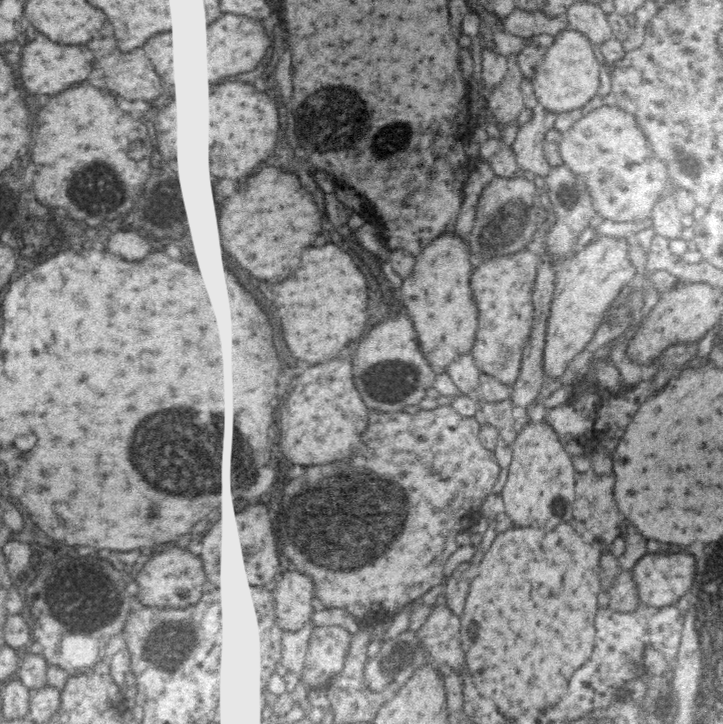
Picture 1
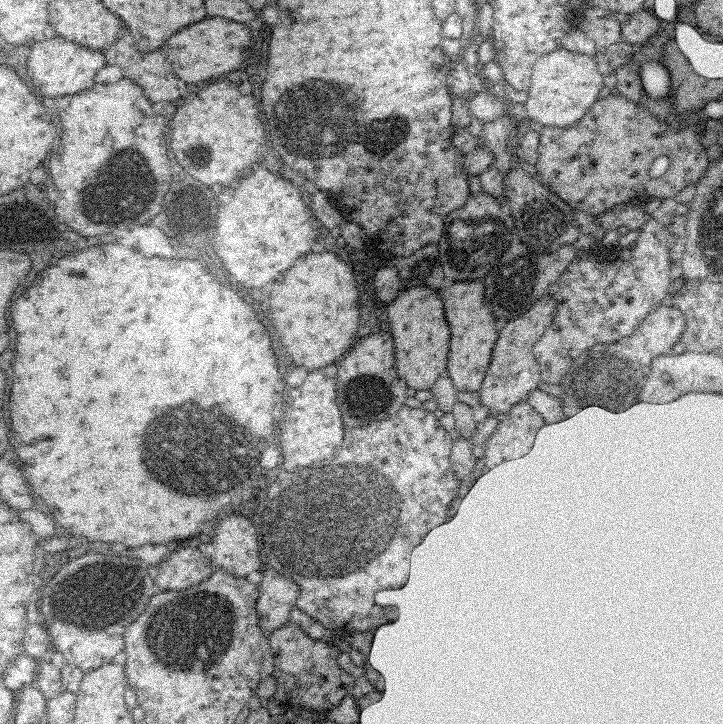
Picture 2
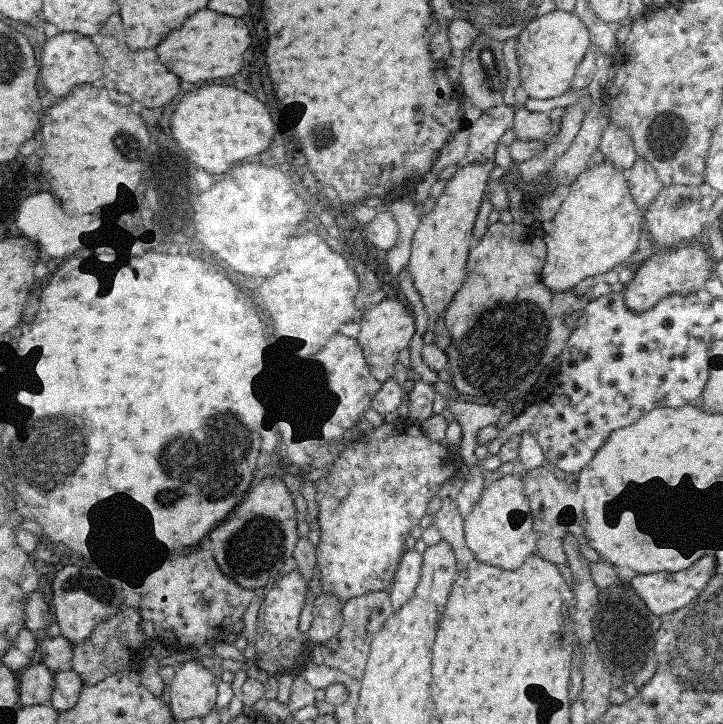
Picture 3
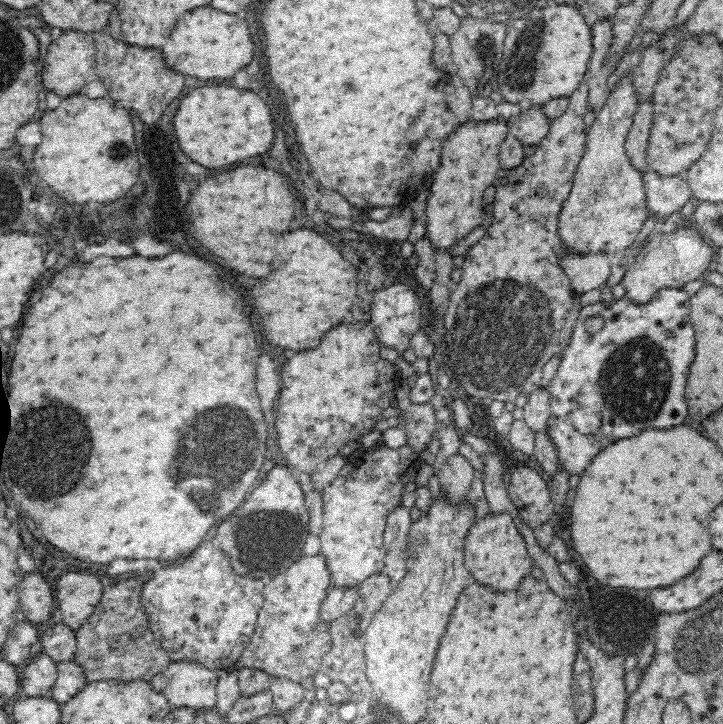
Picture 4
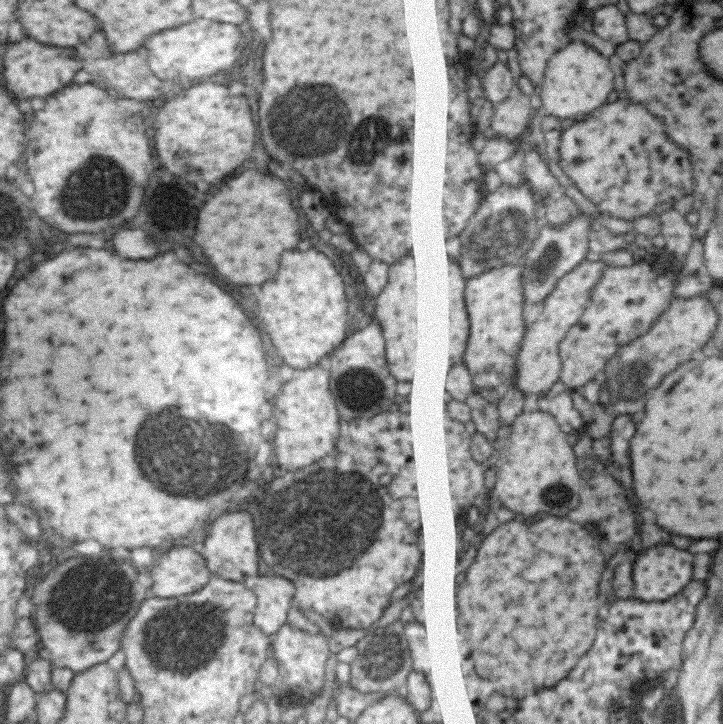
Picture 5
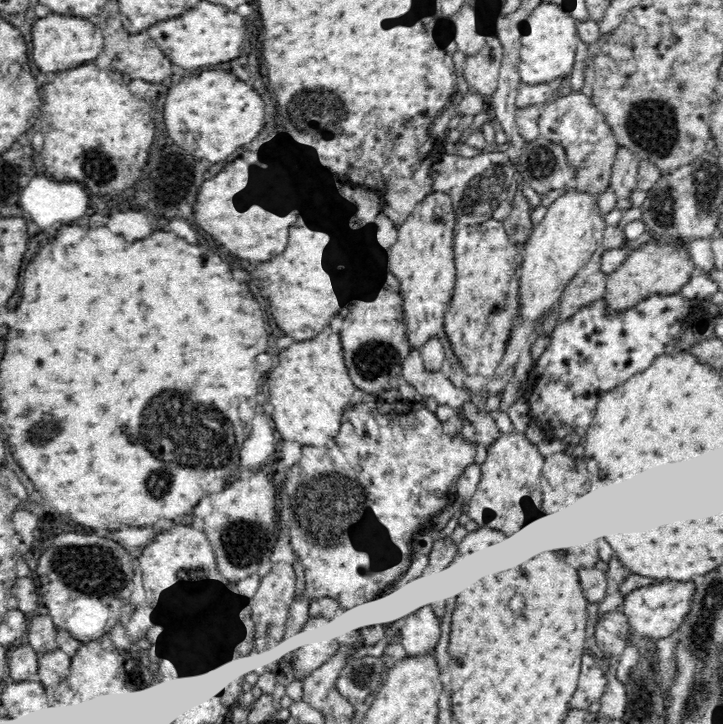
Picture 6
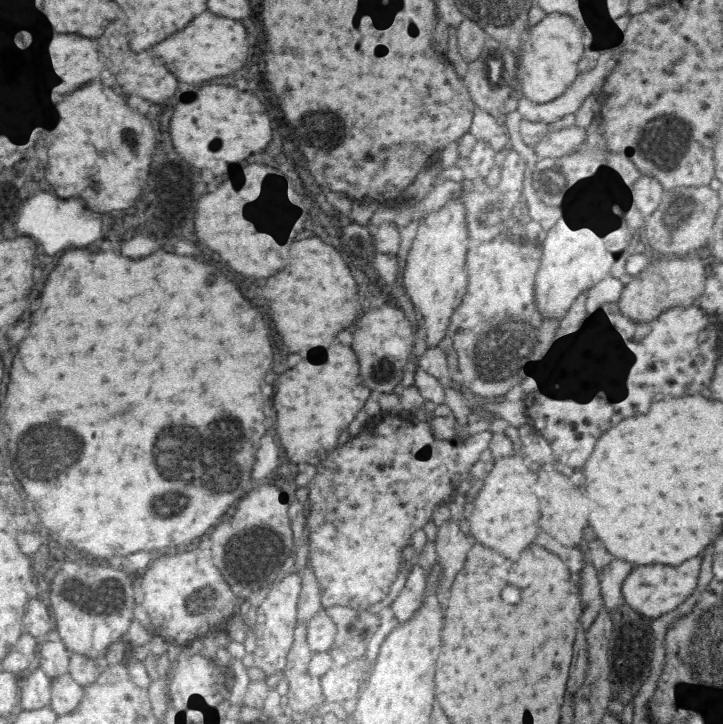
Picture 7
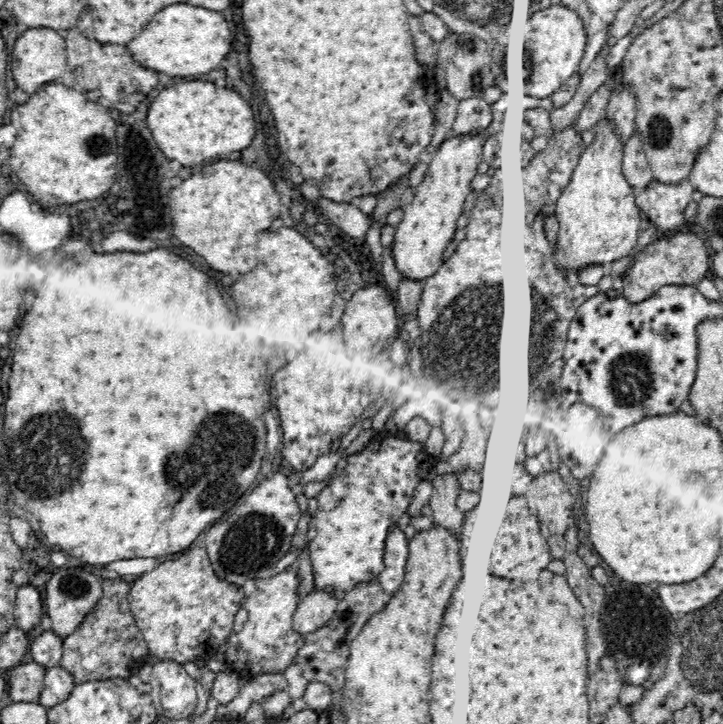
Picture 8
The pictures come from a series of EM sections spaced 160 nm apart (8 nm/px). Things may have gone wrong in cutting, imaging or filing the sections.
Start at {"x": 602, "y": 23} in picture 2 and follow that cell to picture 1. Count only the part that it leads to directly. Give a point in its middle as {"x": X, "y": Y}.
{"x": 588, "y": 18}

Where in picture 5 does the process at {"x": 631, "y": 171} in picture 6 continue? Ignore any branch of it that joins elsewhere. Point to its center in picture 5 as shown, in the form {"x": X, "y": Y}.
{"x": 625, "y": 305}

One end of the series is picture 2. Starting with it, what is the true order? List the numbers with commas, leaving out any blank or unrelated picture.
2, 5, 1, 6, 7, 3, 8, 4

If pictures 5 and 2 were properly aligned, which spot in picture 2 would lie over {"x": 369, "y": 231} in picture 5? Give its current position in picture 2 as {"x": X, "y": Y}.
{"x": 381, "y": 230}

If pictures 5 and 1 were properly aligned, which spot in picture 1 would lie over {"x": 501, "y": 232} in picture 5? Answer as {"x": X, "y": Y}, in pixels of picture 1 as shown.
{"x": 499, "y": 233}

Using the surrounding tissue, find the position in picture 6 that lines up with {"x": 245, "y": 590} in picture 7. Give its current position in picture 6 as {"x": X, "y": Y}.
{"x": 240, "y": 577}

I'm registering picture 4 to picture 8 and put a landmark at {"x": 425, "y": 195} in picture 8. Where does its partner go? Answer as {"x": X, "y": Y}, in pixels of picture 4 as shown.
{"x": 445, "y": 199}

